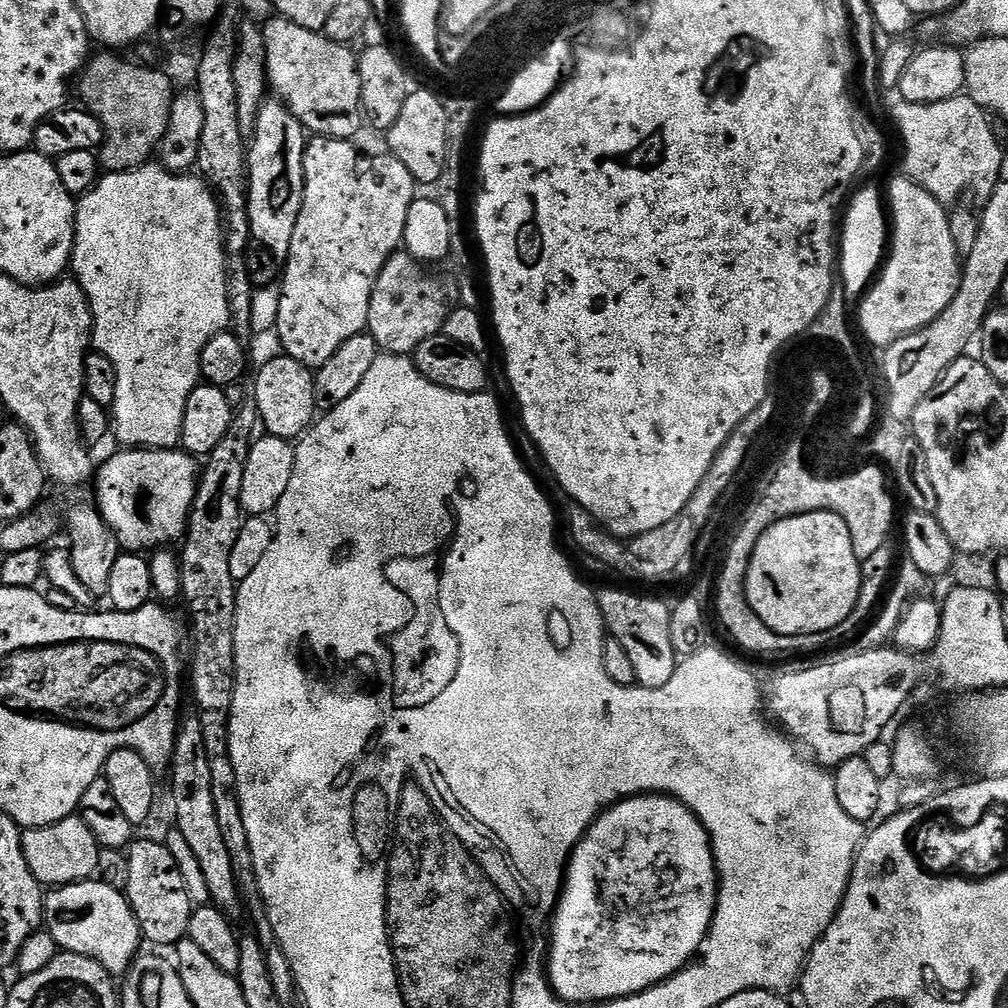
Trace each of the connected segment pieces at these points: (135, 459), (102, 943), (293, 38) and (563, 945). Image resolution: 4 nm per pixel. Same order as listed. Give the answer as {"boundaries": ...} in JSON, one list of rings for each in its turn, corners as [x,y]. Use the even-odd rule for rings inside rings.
{"boundaries":[[[[129,448],[116,451],[120,452],[114,453],[101,468],[99,465],[94,476],[94,504],[115,536],[116,543],[132,554],[143,553],[143,548],[160,550],[172,546],[175,540],[177,543],[188,530],[188,514],[192,511],[198,483],[197,461],[187,452],[176,448]]],[[[98,878],[81,880],[78,883],[59,885],[51,889],[44,897],[43,923],[61,951],[97,960],[108,971],[110,977],[120,978],[125,975],[139,953],[138,946],[142,944],[140,927],[132,907],[129,906],[127,895],[119,887],[116,889],[99,880]]],[[[273,15],[268,25],[263,25],[264,49],[266,50],[266,84],[274,91],[275,99],[285,104],[298,118],[298,122],[309,133],[318,136],[329,136],[335,140],[352,140],[362,128],[362,112],[360,106],[360,66],[357,53],[346,44],[334,42],[323,32],[311,32],[294,22],[285,20],[283,16]]],[[[622,800],[604,809],[599,818],[588,828],[587,834],[580,839],[578,846],[572,851],[564,878],[564,886],[560,898],[556,902],[556,910],[550,920],[550,947],[546,953],[546,975],[553,992],[564,1001],[565,1005],[596,1004],[603,1005],[606,1000],[621,1000],[627,996],[637,996],[647,988],[653,988],[664,980],[671,978],[675,972],[681,972],[693,963],[692,956],[701,951],[712,929],[712,919],[716,916],[716,897],[718,895],[718,877],[716,860],[712,857],[712,844],[704,840],[704,832],[700,832],[700,824],[680,808],[680,804],[672,804],[672,800]]]]}

